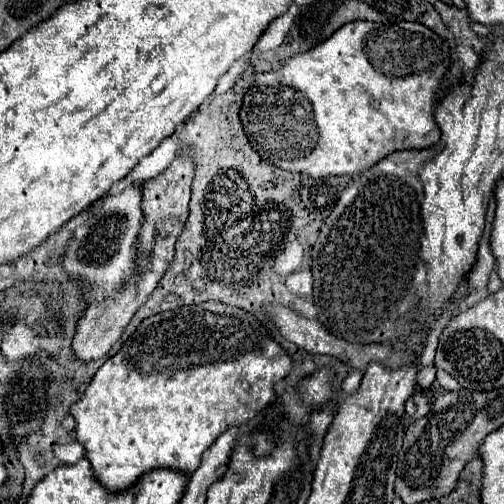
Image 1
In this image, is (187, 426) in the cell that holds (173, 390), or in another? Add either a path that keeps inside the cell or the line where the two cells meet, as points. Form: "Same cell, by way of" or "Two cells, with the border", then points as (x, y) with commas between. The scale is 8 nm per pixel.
Same cell, by way of (188, 390), (196, 409)

